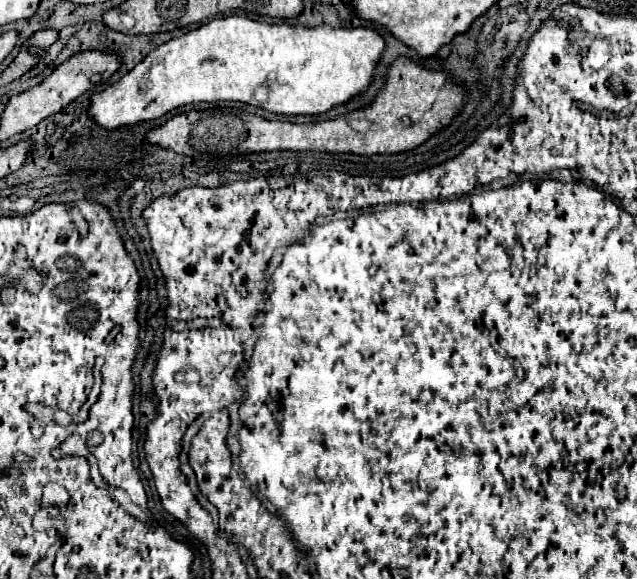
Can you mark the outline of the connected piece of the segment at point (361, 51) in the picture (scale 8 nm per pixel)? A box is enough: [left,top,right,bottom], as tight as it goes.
[91,16,385,130]

